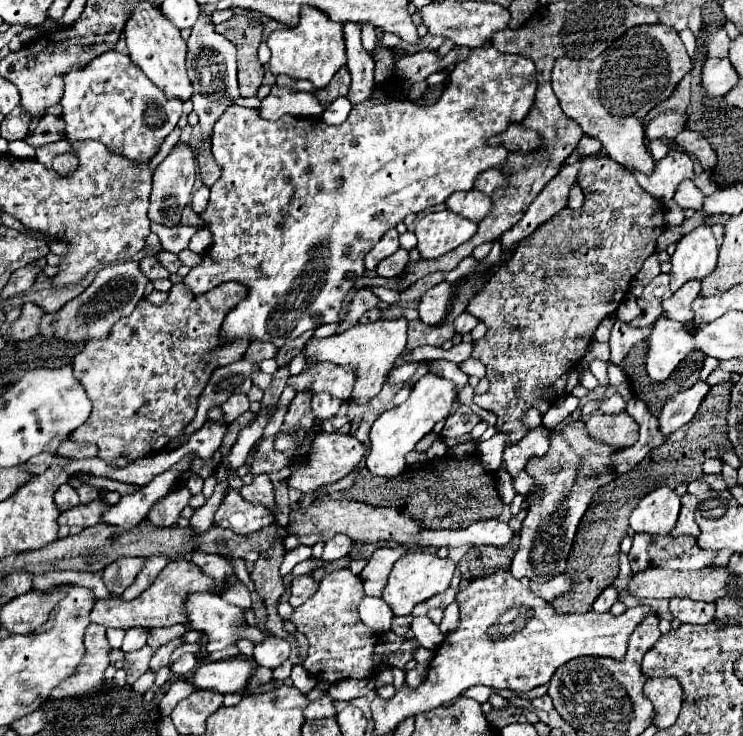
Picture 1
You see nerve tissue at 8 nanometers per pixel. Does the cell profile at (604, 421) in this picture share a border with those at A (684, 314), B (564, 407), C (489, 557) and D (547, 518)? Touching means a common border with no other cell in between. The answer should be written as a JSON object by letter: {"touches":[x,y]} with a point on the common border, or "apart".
{"A":"apart","B":"apart","C":"apart","D":{"touches":[598,440]}}

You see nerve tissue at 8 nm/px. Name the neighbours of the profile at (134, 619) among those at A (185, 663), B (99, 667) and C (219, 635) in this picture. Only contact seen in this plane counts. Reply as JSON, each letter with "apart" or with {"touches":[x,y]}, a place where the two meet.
{"A":"apart","B":{"touches":[99,624]},"C":{"touches":[185,599]}}

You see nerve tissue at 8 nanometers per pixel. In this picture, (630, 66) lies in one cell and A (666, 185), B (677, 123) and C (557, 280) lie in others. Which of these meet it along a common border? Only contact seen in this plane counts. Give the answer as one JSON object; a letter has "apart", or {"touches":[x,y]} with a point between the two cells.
{"A":{"touches":[647,175]},"B":{"touches":[644,131]},"C":{"touches":[620,164]}}

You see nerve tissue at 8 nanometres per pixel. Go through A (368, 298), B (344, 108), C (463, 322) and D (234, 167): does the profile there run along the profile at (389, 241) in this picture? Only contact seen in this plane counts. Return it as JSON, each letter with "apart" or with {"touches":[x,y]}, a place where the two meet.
{"A":"apart","B":"apart","C":"apart","D":{"touches":[375,244]}}

